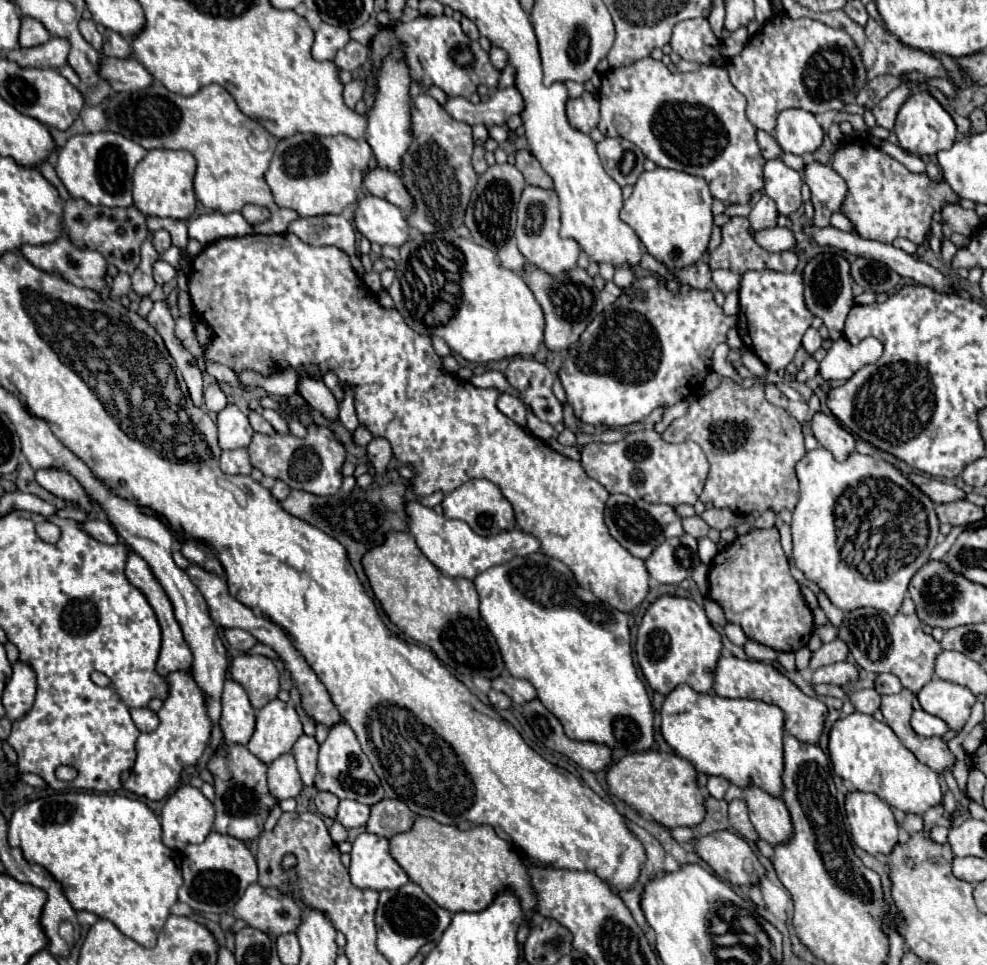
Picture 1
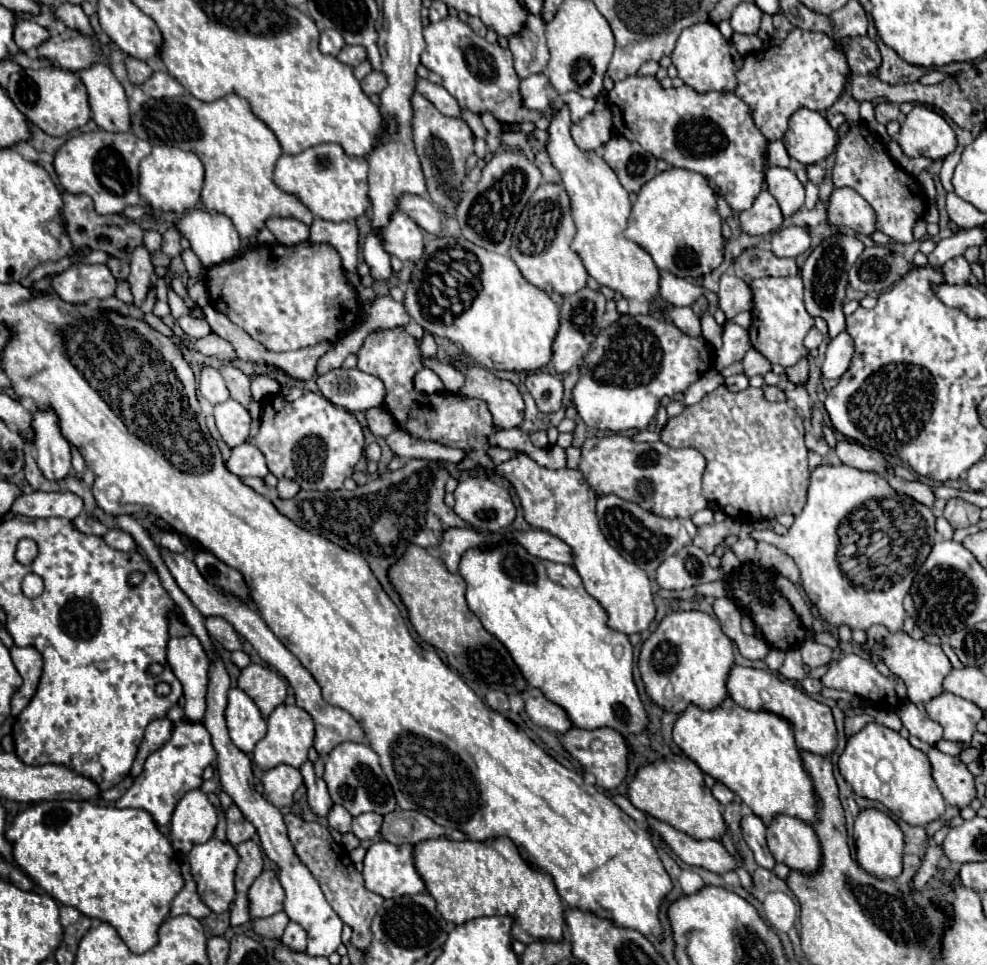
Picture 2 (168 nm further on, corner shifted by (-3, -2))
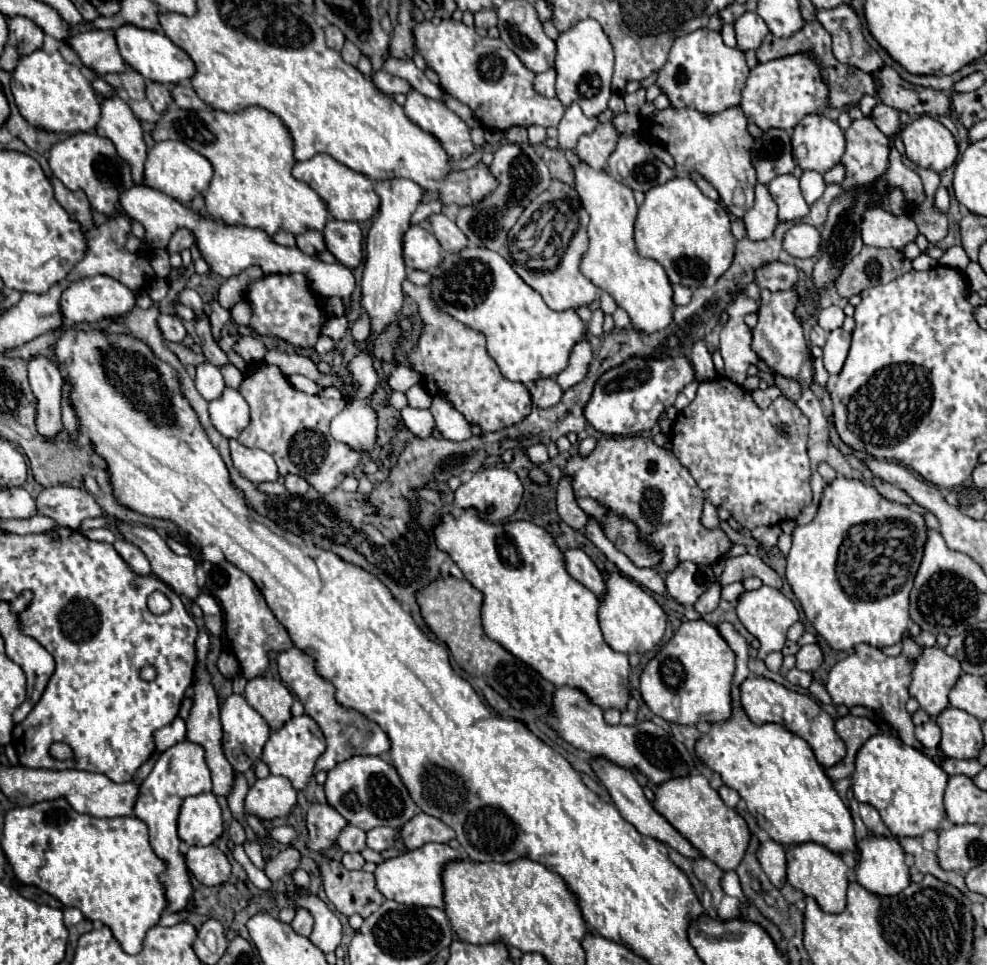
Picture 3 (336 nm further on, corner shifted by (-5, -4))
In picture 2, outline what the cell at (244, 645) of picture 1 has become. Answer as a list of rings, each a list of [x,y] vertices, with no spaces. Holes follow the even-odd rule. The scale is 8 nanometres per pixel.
[[[208,616],[206,618],[206,630],[226,650],[232,652],[232,650],[240,650],[242,648],[242,642],[240,642],[236,630],[224,618],[220,618],[220,616]]]

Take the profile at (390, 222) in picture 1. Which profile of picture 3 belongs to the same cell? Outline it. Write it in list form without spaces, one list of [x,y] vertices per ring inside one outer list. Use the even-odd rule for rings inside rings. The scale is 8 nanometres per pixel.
[[[414,224],[406,230],[402,250],[404,250],[404,262],[408,268],[432,270],[440,264],[438,240],[418,224]]]

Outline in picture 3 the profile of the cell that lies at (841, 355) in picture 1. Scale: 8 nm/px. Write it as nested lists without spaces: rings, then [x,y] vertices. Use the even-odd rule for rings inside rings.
[[[842,328],[832,330],[828,334],[826,346],[824,346],[824,366],[826,366],[828,374],[832,374],[832,376],[840,374],[840,370],[846,362],[848,350],[850,350],[850,334],[844,332]]]

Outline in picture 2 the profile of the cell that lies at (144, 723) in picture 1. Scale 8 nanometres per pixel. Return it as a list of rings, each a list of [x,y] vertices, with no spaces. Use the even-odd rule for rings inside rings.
[[[160,718],[160,720],[156,720],[156,722],[150,722],[150,724],[148,724],[148,728],[146,728],[146,732],[144,732],[144,740],[142,740],[140,750],[138,750],[138,754],[136,754],[136,760],[134,760],[134,766],[132,766],[132,770],[130,770],[130,774],[132,774],[134,778],[142,772],[144,760],[146,760],[152,752],[160,750],[160,748],[170,740],[172,728],[174,728],[174,724],[172,724],[168,718]]]

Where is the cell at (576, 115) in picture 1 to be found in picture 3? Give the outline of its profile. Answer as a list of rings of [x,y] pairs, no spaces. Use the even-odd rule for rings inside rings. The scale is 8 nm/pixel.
[[[600,122],[592,134],[586,134],[578,140],[576,154],[580,160],[590,164],[596,170],[606,168],[608,156],[614,152],[618,140],[618,130],[612,122]]]

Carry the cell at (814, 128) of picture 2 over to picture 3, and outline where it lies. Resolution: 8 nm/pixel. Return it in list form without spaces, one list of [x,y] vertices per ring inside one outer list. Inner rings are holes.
[[[808,114],[792,130],[794,158],[802,170],[828,172],[840,162],[844,148],[844,132],[826,116]]]

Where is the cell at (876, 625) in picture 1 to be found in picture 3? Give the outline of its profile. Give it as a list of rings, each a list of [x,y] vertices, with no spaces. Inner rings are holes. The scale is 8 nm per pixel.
[[[922,648],[922,654],[912,660],[910,696],[920,702],[932,718],[948,706],[948,692],[962,674],[958,660],[940,648]]]

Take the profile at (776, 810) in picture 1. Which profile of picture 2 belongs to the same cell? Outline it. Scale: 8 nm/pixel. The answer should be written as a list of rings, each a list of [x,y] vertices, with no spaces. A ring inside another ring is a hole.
[[[778,816],[772,820],[768,824],[768,846],[776,862],[782,862],[806,876],[814,876],[820,868],[820,840],[814,828],[798,818]]]

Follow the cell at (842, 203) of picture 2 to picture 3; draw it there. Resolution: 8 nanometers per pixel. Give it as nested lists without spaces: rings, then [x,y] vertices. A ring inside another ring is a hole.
[[[866,208],[860,224],[862,240],[868,246],[902,250],[918,234],[918,226],[908,214],[892,216],[882,208]]]

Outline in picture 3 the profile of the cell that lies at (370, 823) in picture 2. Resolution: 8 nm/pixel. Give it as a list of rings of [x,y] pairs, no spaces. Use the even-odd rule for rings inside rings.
[[[378,826],[378,828],[372,828],[370,832],[366,832],[366,844],[376,852],[390,848],[394,844],[394,838],[396,838],[396,830],[386,828],[386,826]]]

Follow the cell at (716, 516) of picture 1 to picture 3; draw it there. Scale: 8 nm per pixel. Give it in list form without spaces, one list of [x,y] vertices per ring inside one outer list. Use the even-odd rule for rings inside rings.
[[[838,476],[824,488],[814,520],[792,532],[786,578],[808,620],[834,650],[850,650],[860,642],[892,646],[902,638],[910,620],[908,596],[926,532],[924,516],[886,500],[872,484]],[[904,544],[908,544],[908,558],[898,558],[906,554],[900,552]]]

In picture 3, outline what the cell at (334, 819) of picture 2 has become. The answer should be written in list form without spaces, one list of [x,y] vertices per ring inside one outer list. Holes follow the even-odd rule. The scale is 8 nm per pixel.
[[[346,824],[342,832],[338,834],[338,844],[344,852],[360,852],[366,848],[366,832],[360,828],[354,828],[352,824]]]

